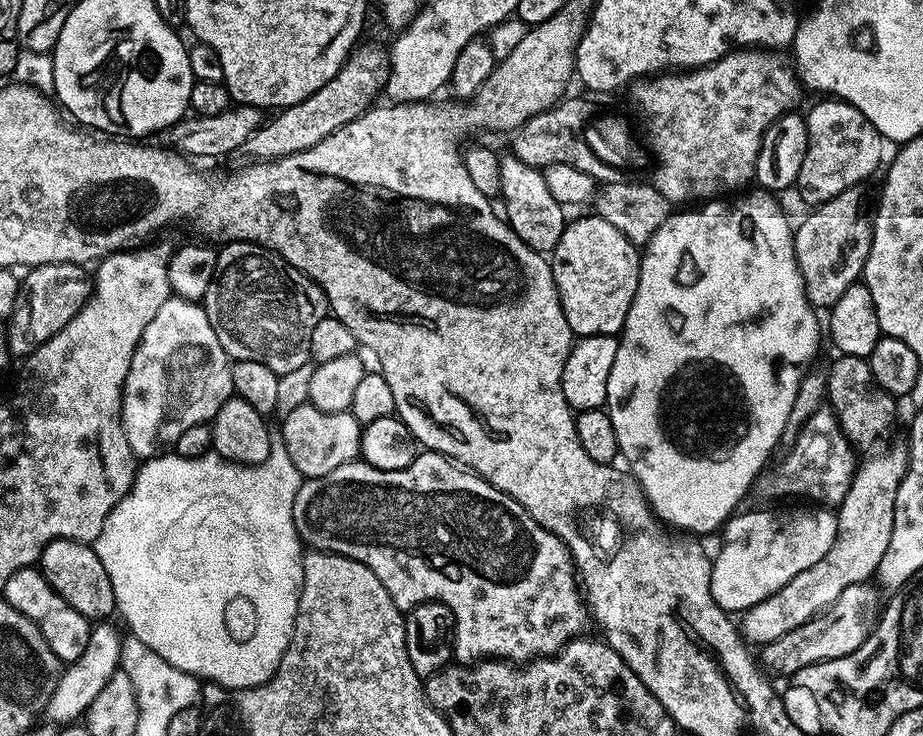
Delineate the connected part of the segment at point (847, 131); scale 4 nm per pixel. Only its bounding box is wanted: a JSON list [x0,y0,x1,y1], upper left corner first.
[795,98,897,206]

